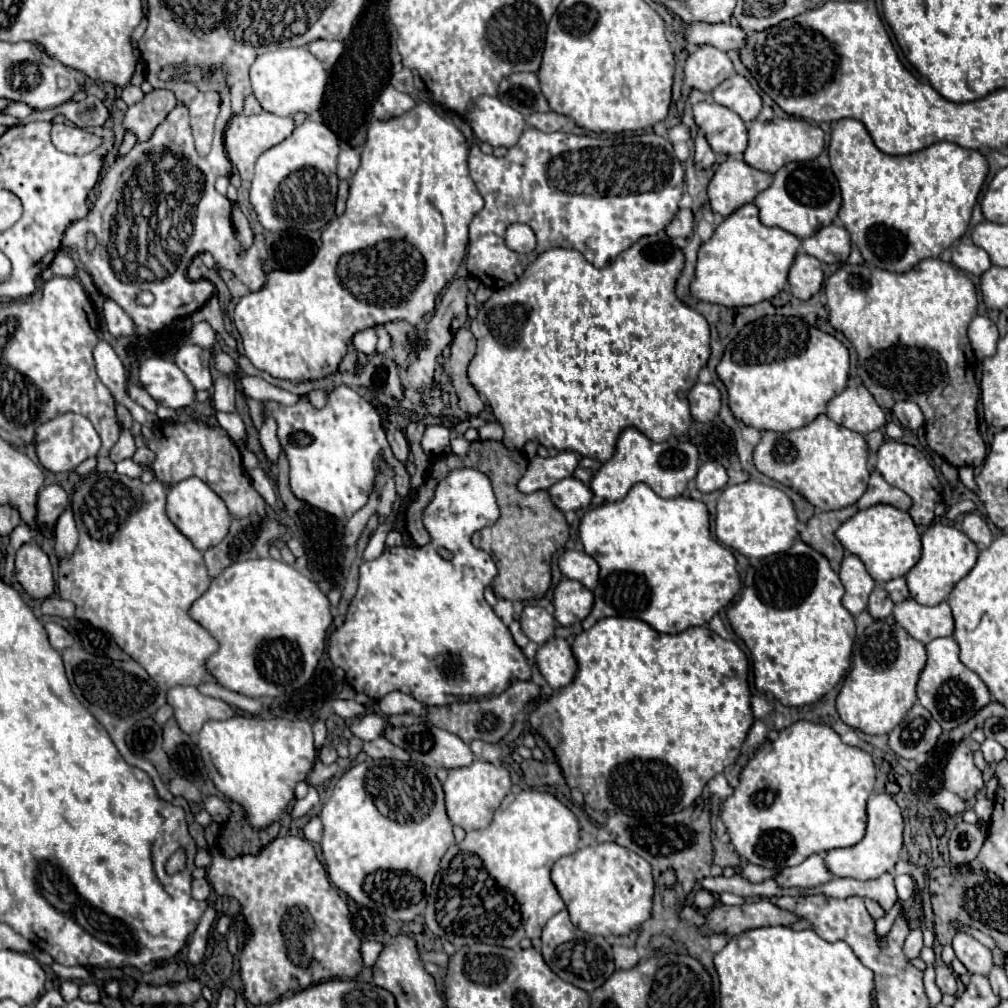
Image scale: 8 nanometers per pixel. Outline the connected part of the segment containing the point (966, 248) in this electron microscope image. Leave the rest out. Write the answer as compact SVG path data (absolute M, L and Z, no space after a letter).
M965 242L953 246L953 264L973 276L981 276L983 272L987 272L987 268L991 268L987 252L983 252L983 248L975 244L965 244Z

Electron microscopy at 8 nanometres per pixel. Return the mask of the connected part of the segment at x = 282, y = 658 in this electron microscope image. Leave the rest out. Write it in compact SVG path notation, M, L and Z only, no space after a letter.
M253 558L227 566L211 580L207 592L191 604L189 616L219 642L217 652L207 660L209 674L223 688L249 698L277 698L291 694L293 690L299 690L303 684L307 684L323 654L327 628L333 622L329 600L317 588L317 584L293 566L273 558Z

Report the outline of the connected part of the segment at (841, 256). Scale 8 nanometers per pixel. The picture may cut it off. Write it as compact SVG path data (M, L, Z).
M837 224L819 228L813 236L805 238L801 244L809 256L815 256L817 260L827 262L827 264L845 262L851 248L849 232Z

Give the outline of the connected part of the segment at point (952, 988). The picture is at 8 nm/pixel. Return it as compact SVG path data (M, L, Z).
M943 964L943 966L937 966L935 972L937 972L935 984L939 986L939 990L941 990L943 994L955 994L955 992L957 992L957 980L955 980L951 968Z

